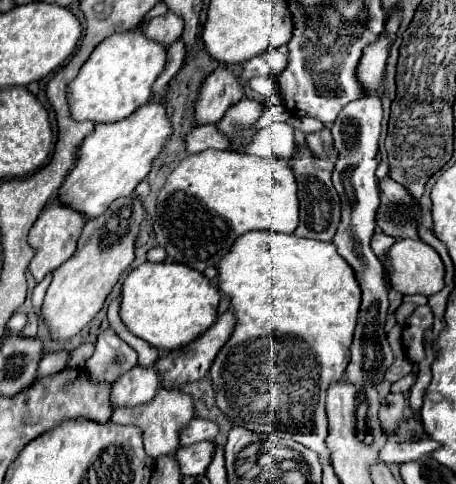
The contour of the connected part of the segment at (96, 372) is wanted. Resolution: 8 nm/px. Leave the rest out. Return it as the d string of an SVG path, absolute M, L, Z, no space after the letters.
M106 329L98 335L96 351L86 361L84 369L96 383L104 381L114 385L118 377L122 377L136 365L138 365L138 353L126 341L122 341L114 333L114 329Z

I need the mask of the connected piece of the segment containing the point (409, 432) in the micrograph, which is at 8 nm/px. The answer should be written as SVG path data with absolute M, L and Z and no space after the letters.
M412 417L408 421L402 421L402 425L396 429L396 435L390 435L384 447L380 449L380 459L384 463L406 463L418 457L428 455L438 447L436 441L428 439L424 435L424 427L420 423L420 417Z

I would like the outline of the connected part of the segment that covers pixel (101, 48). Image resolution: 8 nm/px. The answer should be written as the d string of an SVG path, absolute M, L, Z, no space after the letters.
M142 29L112 35L100 43L86 63L80 67L76 79L68 83L68 107L76 121L114 123L132 115L152 97L152 83L158 79L166 63L166 51L160 43L144 39Z

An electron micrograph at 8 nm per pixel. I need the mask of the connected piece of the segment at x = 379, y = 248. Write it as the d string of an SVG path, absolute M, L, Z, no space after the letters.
M374 233L372 237L372 251L380 257L380 261L384 261L384 253L388 251L388 247L394 243L396 239L386 235L386 233Z

